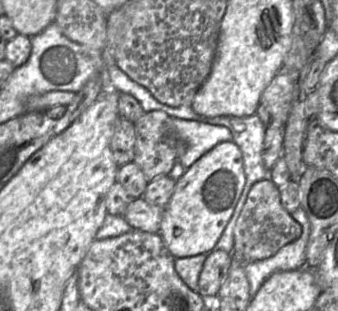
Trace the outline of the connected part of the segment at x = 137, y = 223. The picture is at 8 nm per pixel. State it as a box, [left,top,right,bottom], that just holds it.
[124,197,164,233]

